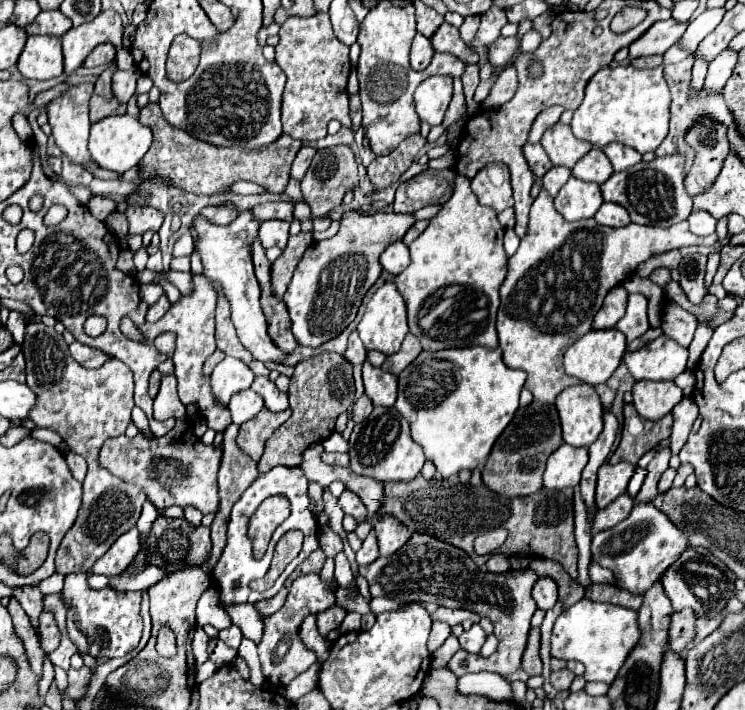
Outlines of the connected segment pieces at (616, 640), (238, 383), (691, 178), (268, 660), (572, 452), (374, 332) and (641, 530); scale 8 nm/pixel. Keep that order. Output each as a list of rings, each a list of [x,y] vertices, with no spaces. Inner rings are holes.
[[[582,598],[558,616],[552,628],[552,656],[558,660],[582,662],[586,666],[584,678],[590,682],[612,684],[638,638],[638,614],[634,610]]]
[[[226,356],[220,364],[216,364],[212,372],[212,392],[218,402],[228,404],[230,396],[250,388],[254,382],[254,372],[240,360]]]
[[[700,120],[688,132],[686,142],[694,148],[696,160],[684,180],[684,186],[690,196],[696,196],[706,192],[722,170],[722,160],[728,156],[726,128],[712,120]]]
[[[304,574],[292,582],[286,604],[276,614],[264,620],[266,628],[264,628],[262,642],[258,644],[258,654],[262,662],[262,672],[272,686],[286,686],[290,680],[294,680],[298,674],[302,674],[304,670],[308,670],[312,664],[318,662],[316,654],[302,644],[298,636],[298,628],[308,614],[318,614],[336,604],[334,588],[336,588],[336,582],[326,584],[322,582],[320,574]]]
[[[562,444],[546,464],[544,488],[562,490],[568,486],[576,486],[580,482],[580,474],[586,462],[588,462],[588,448]]]
[[[386,282],[374,292],[358,324],[358,332],[368,350],[390,356],[400,348],[408,334],[408,324],[406,304],[394,282]]]
[[[642,502],[632,508],[630,516],[622,524],[594,534],[592,560],[614,572],[618,588],[640,596],[652,588],[666,574],[670,564],[674,564],[674,560],[678,560],[678,556],[688,548],[690,542],[686,532],[680,532],[680,528],[662,510],[654,508],[654,504]]]

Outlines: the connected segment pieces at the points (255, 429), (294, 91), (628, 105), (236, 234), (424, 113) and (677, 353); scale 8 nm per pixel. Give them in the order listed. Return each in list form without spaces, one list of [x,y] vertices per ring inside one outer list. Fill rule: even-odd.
[[[262,408],[262,412],[258,416],[254,416],[252,420],[244,422],[240,426],[238,432],[238,446],[244,454],[248,454],[252,460],[260,460],[262,450],[264,450],[264,442],[274,434],[276,428],[280,428],[286,420],[290,418],[290,410],[284,412],[270,412],[266,408]]]
[[[316,14],[310,18],[290,16],[280,26],[280,42],[276,44],[276,62],[286,74],[286,88],[282,94],[282,126],[284,134],[296,140],[318,140],[326,136],[330,120],[340,120],[350,128],[346,82],[350,74],[348,46],[334,38],[330,16]]]
[[[632,66],[602,68],[586,86],[582,106],[574,112],[572,132],[602,148],[610,142],[626,144],[640,154],[656,150],[668,134],[670,90],[662,76],[662,66],[654,70],[636,70]]]
[[[246,210],[240,214],[232,224],[228,226],[216,226],[210,224],[208,220],[202,220],[202,216],[194,218],[194,226],[200,234],[198,240],[198,254],[204,264],[204,274],[210,280],[216,280],[222,284],[224,294],[232,306],[232,322],[238,330],[238,338],[244,344],[246,350],[252,352],[254,360],[260,362],[274,362],[274,364],[284,364],[286,362],[286,352],[278,350],[278,346],[270,340],[268,328],[266,328],[266,318],[260,308],[260,284],[254,276],[254,266],[250,258],[250,244],[258,234],[260,220],[254,220],[252,210]]]
[[[430,76],[414,92],[416,114],[430,126],[442,124],[444,112],[453,94],[453,79],[448,76]]]
[[[658,336],[658,340],[650,342],[638,352],[630,352],[624,356],[624,364],[628,366],[634,380],[674,380],[680,372],[686,370],[686,360],[688,348],[680,346],[676,340],[670,340],[668,336]]]

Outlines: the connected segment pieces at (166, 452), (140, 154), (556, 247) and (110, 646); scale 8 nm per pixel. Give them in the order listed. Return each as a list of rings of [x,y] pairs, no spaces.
[[[182,404],[182,420],[176,420],[176,428],[170,430],[166,436],[162,438],[152,438],[146,440],[144,436],[134,436],[134,438],[126,438],[126,436],[116,436],[116,438],[108,438],[100,450],[100,464],[104,468],[108,468],[114,476],[130,482],[130,484],[138,484],[148,500],[154,502],[156,508],[166,508],[170,504],[178,504],[178,506],[196,506],[198,510],[202,510],[202,514],[208,512],[216,512],[218,510],[218,484],[216,484],[216,474],[220,468],[220,458],[222,458],[222,448],[214,448],[214,446],[204,446],[198,438],[194,438],[190,424],[186,422],[186,406]]]
[[[120,114],[120,116],[108,116],[108,118],[92,124],[88,150],[90,150],[92,160],[98,166],[112,170],[112,172],[118,172],[118,174],[124,174],[126,170],[134,168],[144,158],[150,144],[152,144],[152,130],[148,126],[140,124],[134,116]]]
[[[535,176],[534,182],[540,185],[542,192],[530,208],[528,232],[520,240],[520,248],[508,260],[508,276],[500,288],[496,328],[504,352],[504,364],[528,374],[526,388],[536,400],[554,404],[556,396],[564,388],[580,384],[578,378],[564,372],[562,354],[566,346],[592,330],[592,320],[606,294],[630,278],[636,266],[644,260],[692,244],[712,246],[718,241],[718,236],[714,233],[707,238],[698,238],[688,230],[686,220],[670,228],[638,224],[608,228],[596,224],[592,218],[568,222],[554,208],[541,178]]]
[[[68,574],[64,582],[64,602],[68,608],[68,636],[80,652],[94,658],[120,658],[130,654],[142,636],[140,592],[116,592],[110,588],[90,590],[86,584],[88,574]]]

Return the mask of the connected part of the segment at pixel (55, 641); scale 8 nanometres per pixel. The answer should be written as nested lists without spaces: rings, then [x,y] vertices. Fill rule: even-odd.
[[[42,612],[40,616],[40,646],[44,652],[56,650],[60,644],[60,630],[56,626],[56,618],[50,612]]]

